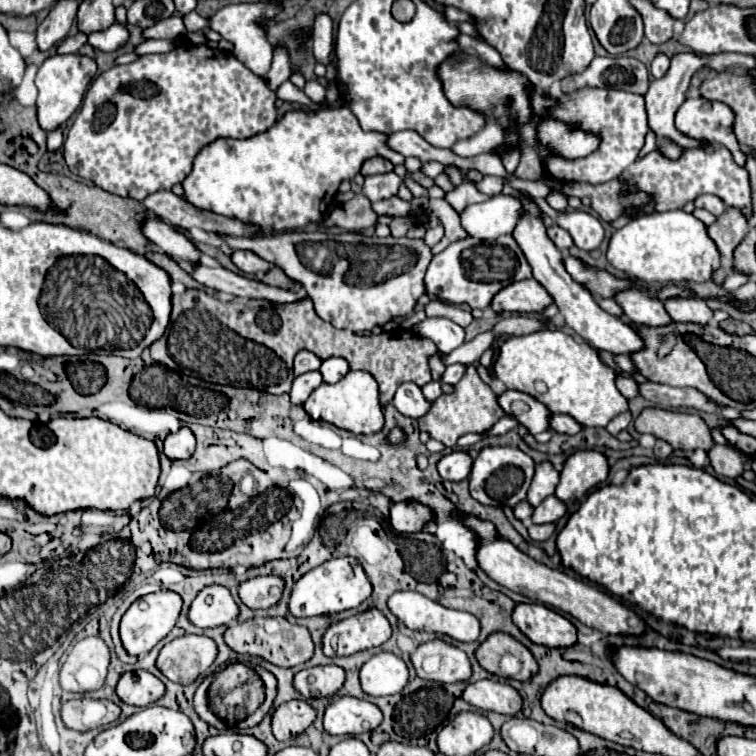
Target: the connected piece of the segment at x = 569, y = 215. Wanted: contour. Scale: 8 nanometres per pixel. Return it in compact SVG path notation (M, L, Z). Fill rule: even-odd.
M543 198L535 200L543 214L547 214L549 218L553 218L553 222L557 226L561 226L563 230L567 230L575 242L577 248L581 250L595 250L601 242L603 242L603 226L599 222L599 218L595 218L593 214L585 212L585 210L553 210Z

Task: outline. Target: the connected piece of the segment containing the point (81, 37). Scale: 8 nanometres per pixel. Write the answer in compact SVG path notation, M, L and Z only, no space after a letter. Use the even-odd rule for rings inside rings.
M79 32L77 36L67 36L59 46L57 46L57 54L75 54L79 52L79 48L87 42L87 36L83 32Z

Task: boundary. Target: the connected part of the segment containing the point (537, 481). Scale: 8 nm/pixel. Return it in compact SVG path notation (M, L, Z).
M543 460L535 466L535 476L527 492L527 502L531 506L539 506L547 496L551 496L557 488L559 482L559 472L549 460Z

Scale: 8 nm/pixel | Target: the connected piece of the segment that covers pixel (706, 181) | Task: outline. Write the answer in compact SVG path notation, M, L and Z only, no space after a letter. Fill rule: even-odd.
M717 146L713 152L703 148L683 148L683 154L677 160L669 160L659 148L655 148L645 158L637 158L621 174L621 180L627 184L629 192L645 192L651 198L649 206L653 206L655 212L681 210L687 202L695 202L697 196L713 194L727 206L741 210L747 218L753 216L749 172L733 160L725 146Z

